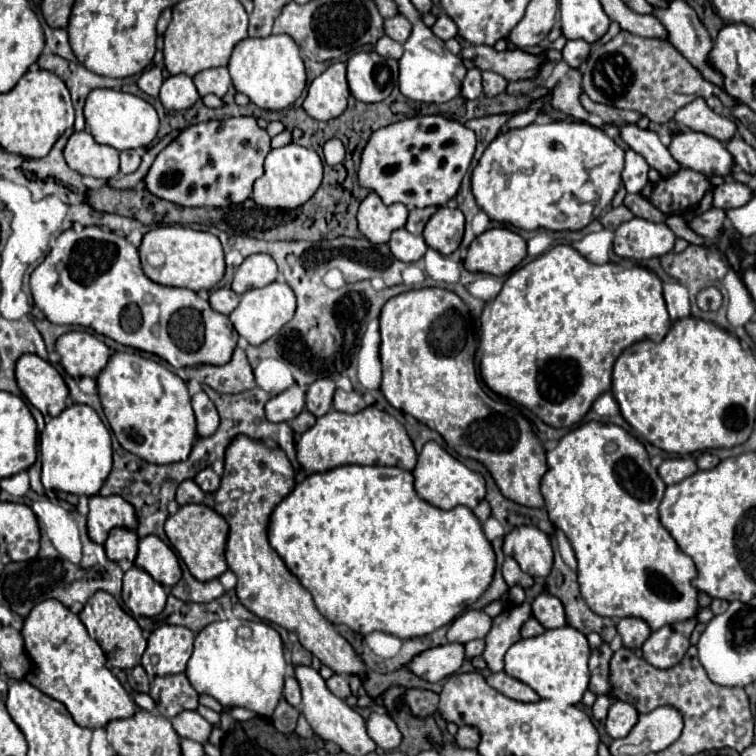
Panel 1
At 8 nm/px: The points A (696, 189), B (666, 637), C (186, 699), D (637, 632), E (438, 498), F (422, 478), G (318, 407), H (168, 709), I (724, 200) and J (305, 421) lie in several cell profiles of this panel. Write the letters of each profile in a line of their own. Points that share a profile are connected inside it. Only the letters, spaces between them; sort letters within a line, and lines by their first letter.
A
B
C H
D
E F
G
I
J

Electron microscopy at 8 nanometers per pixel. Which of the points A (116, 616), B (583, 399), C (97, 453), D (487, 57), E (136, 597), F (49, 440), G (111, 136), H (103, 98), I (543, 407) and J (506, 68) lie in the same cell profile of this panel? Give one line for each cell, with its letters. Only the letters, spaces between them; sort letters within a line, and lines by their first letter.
A
B I
C F
D J
E
G H

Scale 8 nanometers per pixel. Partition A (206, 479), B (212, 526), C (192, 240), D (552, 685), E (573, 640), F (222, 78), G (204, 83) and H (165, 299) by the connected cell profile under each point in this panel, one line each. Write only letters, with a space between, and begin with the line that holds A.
A
B
C
D E
F G
H

